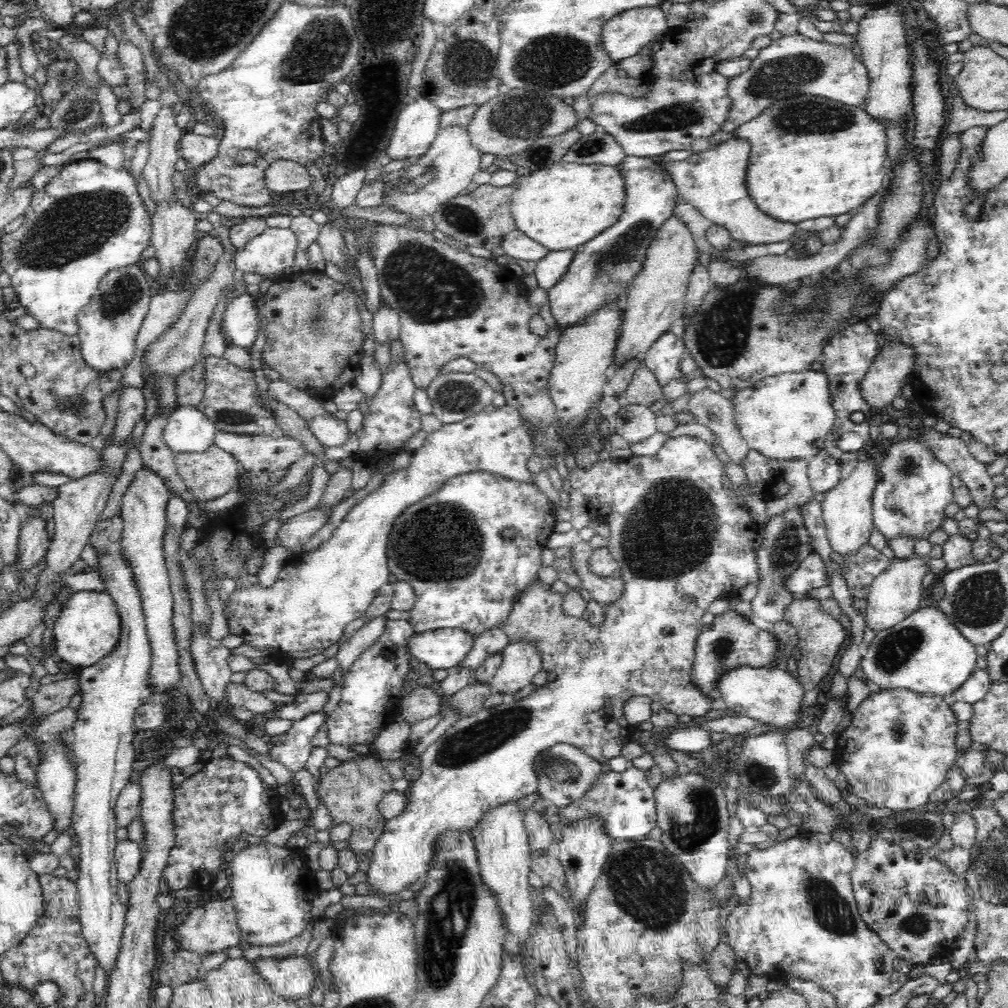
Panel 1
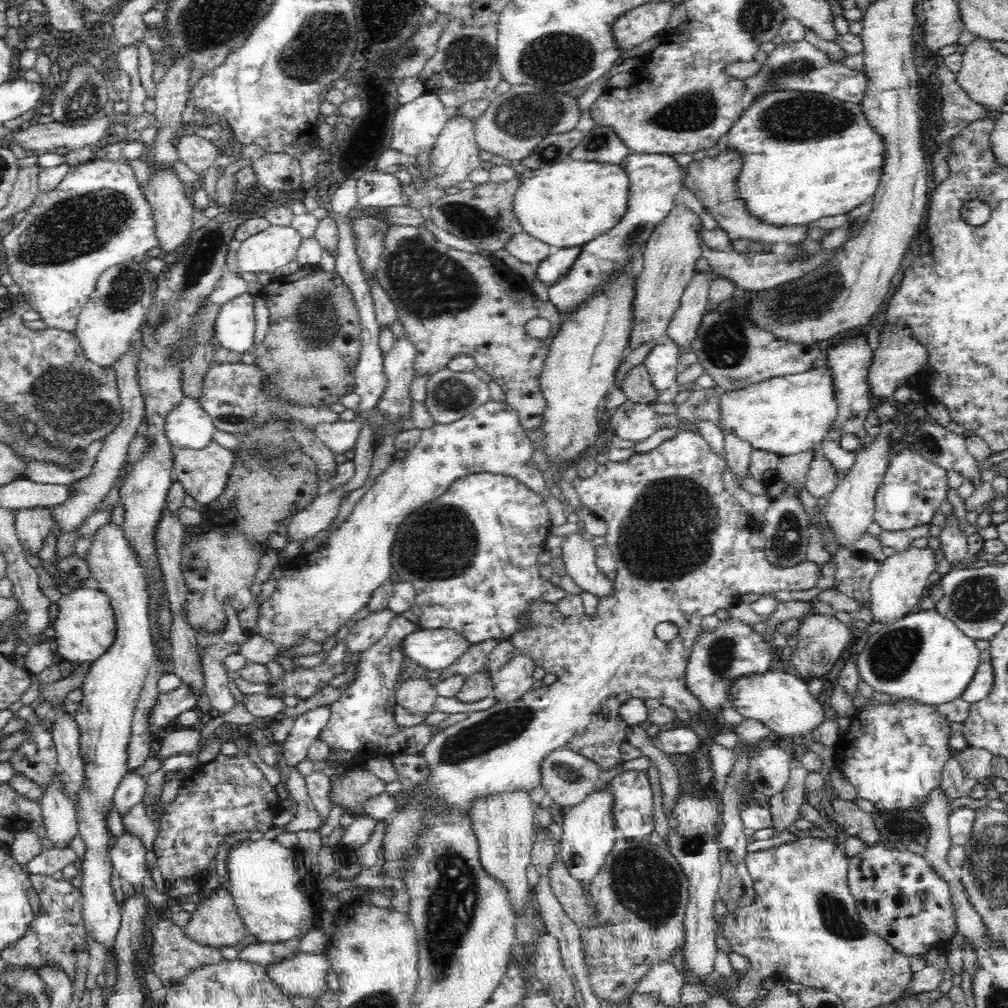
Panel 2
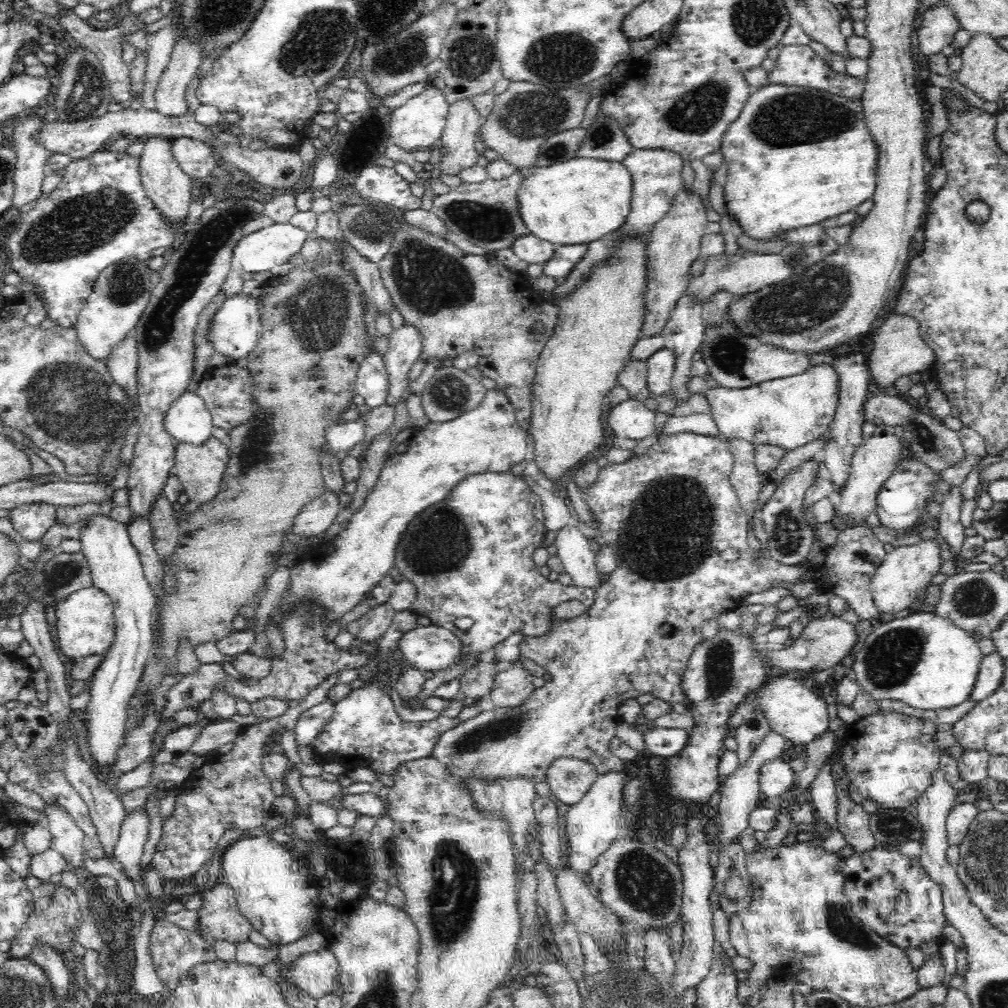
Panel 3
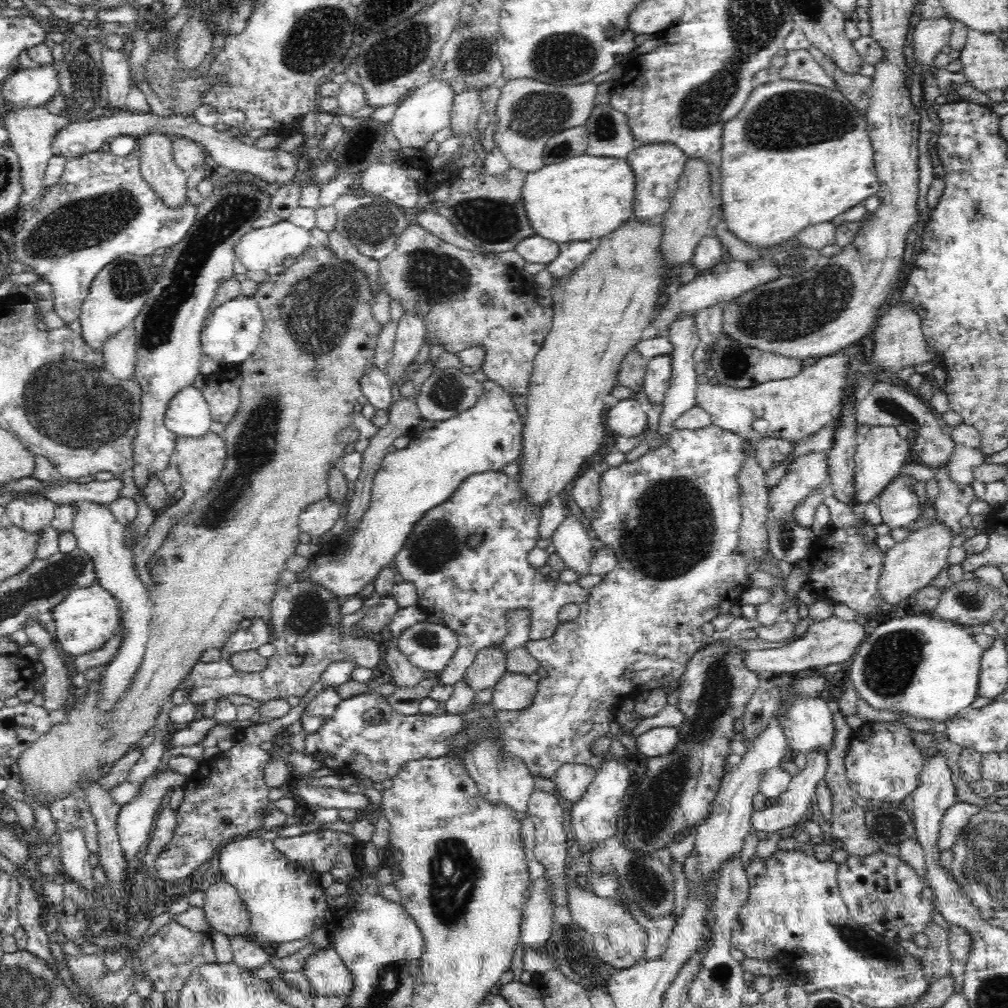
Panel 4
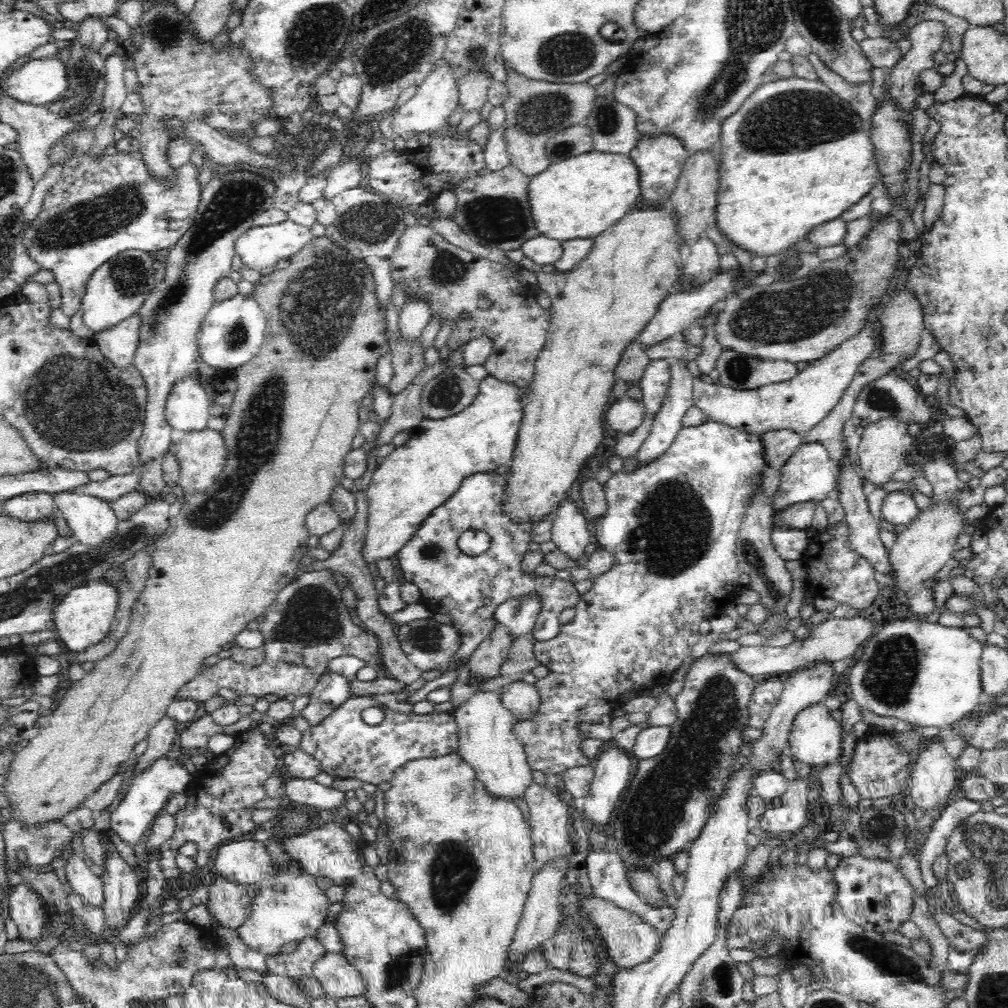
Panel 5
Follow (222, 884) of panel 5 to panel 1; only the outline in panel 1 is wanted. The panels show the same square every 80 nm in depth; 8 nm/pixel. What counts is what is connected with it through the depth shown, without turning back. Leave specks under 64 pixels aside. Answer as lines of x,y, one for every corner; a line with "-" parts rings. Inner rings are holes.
232,897
208,900
201,906
190,910
186,920
177,926
176,936
180,947
188,947
198,953
220,952
234,948
234,946
238,947
242,941
242,933
236,918

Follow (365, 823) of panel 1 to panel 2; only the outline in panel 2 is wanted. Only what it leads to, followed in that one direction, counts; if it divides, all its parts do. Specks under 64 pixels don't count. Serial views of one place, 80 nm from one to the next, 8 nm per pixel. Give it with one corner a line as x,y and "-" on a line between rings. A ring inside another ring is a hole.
347,766
347,770
342,777
332,776
332,796
331,804
339,804
342,814
367,815
361,811
361,802
369,796
384,792
386,782
374,776
372,772
358,766
353,770
352,766

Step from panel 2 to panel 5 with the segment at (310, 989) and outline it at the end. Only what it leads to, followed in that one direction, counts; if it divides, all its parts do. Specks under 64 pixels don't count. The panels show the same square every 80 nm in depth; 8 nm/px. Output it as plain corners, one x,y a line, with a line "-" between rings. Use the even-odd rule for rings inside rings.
328,951
315,965
314,976
320,982
326,997
337,999
365,996
367,981
342,954

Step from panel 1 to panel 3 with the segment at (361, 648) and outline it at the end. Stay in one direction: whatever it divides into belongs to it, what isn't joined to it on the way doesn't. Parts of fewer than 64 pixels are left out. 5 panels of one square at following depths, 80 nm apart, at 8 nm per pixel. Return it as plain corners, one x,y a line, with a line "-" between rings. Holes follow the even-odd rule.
390,601
384,604
377,604
362,614
358,620
350,622
348,631
352,634
354,639
360,640
364,643
374,642
387,632
394,618
396,609
390,605

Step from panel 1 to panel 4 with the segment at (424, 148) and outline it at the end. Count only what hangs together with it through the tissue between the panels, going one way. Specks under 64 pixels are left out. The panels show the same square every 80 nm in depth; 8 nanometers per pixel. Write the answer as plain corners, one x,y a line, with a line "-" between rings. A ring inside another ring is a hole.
432,78
430,82
412,90
412,94
404,102
388,113
389,124
396,140
402,146
422,150
436,132
449,126
454,100
455,91
452,84
441,78

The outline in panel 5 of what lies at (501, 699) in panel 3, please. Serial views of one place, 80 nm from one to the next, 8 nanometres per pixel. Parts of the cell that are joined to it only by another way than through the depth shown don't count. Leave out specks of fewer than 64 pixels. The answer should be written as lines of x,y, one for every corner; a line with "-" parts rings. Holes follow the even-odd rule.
517,677
500,691
504,707
508,707
517,720
534,720
539,715
538,708
542,699
534,684
528,684

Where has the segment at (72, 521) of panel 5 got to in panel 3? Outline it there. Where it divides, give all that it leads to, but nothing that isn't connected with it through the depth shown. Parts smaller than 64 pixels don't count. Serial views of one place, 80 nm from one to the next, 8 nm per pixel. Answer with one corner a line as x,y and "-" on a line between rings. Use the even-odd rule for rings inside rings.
94,512
82,520
78,540
82,544
81,553
90,566
93,585
110,595
114,603
117,628
114,643
106,651
104,662
91,676
90,700
84,710
76,710
74,715
80,720
90,721
88,742
94,764
100,769
108,768
110,774
116,753
124,744
123,722
129,700
135,693
149,652
153,649
152,614
157,604
151,584
145,578
140,554
130,541
126,524
117,522
110,515

